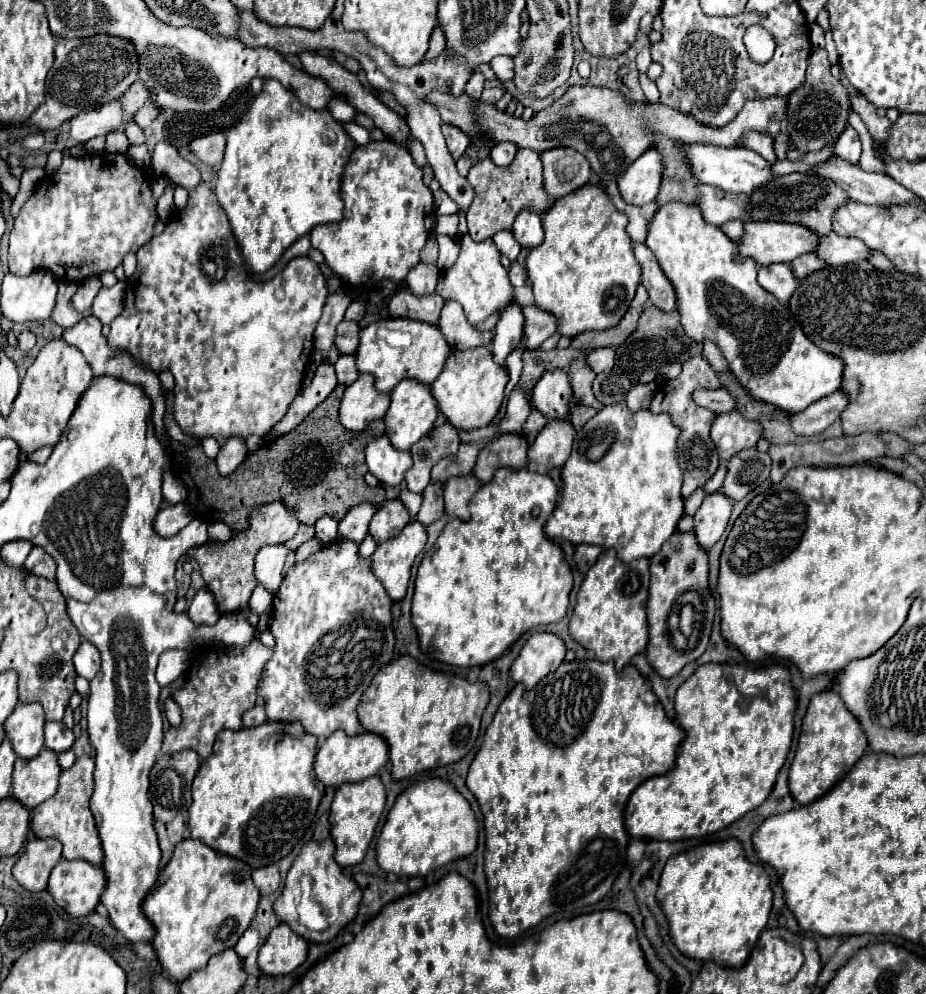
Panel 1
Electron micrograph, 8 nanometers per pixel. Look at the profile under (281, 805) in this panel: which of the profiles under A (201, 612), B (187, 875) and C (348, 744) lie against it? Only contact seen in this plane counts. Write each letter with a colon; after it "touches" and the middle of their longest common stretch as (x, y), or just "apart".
A: apart
B: touches (222, 852)
C: touches (315, 760)

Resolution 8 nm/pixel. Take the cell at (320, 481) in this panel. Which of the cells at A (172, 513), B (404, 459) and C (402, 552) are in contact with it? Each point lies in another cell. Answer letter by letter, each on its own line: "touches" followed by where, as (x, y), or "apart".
A: touches (189, 509)
B: touches (364, 449)
C: apart

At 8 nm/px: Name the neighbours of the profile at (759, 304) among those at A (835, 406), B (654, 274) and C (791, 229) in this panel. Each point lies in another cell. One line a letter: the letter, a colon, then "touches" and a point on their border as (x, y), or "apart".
A: touches (816, 400)
B: touches (663, 272)
C: touches (746, 257)

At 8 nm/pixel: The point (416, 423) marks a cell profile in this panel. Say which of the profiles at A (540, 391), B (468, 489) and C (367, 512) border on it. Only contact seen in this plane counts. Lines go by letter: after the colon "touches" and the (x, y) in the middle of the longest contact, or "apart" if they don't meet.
A: apart
B: apart
C: apart

